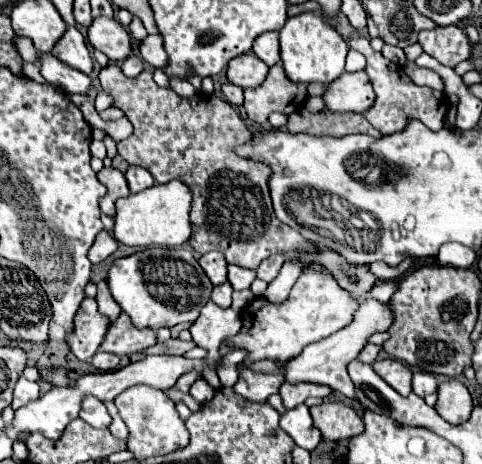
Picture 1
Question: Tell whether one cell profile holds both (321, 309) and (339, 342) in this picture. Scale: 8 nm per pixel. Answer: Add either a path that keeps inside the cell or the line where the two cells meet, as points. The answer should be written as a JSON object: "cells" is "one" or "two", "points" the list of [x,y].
{"cells":"two","points":[[289,363],[294,357],[299,356],[309,344],[324,340],[341,330],[341,328],[348,326],[353,321],[353,316],[359,307],[358,301]]}

